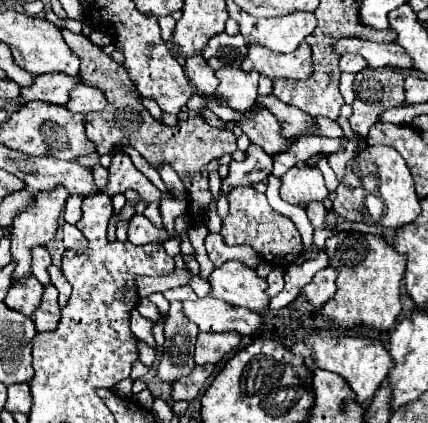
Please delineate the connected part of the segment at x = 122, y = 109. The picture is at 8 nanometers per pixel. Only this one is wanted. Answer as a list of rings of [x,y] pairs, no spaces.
[[[62,29],[62,37],[82,61],[82,71],[80,71],[82,79],[86,79],[86,83],[90,87],[102,89],[102,93],[106,95],[106,101],[108,101],[106,109],[102,109],[98,113],[88,113],[84,119],[86,133],[96,143],[98,153],[100,155],[110,153],[116,145],[130,146],[138,149],[140,155],[156,169],[162,163],[172,165],[188,189],[192,223],[200,221],[206,205],[212,201],[212,195],[208,189],[208,179],[202,175],[201,171],[206,169],[211,160],[218,159],[226,153],[232,153],[236,149],[234,133],[214,129],[202,117],[190,117],[188,121],[180,121],[176,127],[168,127],[168,125],[152,119],[152,115],[142,107],[140,93],[136,91],[134,83],[130,81],[126,69],[120,63],[116,63],[116,61],[112,61],[112,57],[104,55],[102,49],[84,35],[76,35],[68,29]]]

